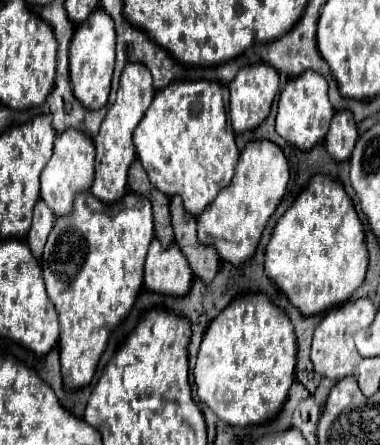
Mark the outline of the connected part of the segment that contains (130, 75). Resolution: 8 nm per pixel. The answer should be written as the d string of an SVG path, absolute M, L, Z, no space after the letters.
M128 63L122 71L120 77L120 87L118 87L118 97L114 105L108 109L106 119L102 121L100 133L94 137L96 145L96 179L92 185L92 195L104 203L114 203L126 193L126 173L130 163L134 161L134 143L132 143L132 133L136 125L140 123L142 115L150 107L154 99L154 87L152 87L152 77L146 65L142 63Z

